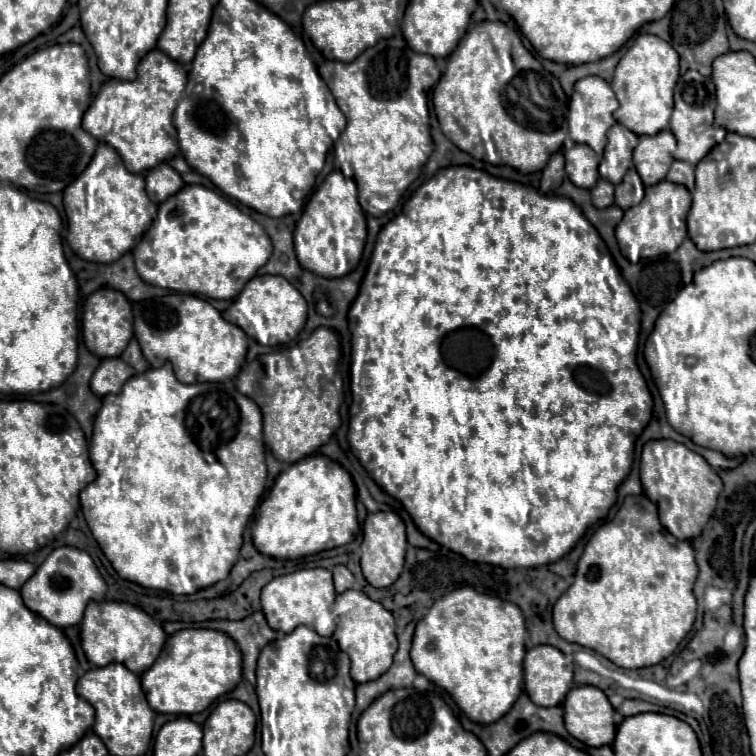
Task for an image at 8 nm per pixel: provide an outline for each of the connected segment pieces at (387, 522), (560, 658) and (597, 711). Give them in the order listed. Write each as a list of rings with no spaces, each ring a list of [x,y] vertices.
[[[394,512],[368,514],[364,520],[364,540],[362,540],[362,558],[360,558],[364,578],[374,588],[392,586],[404,568],[404,554],[406,554],[406,528],[402,518]]]
[[[538,644],[526,650],[524,690],[538,706],[558,706],[572,688],[572,658],[550,644]]]
[[[574,686],[562,704],[566,730],[586,746],[614,742],[614,708],[596,686]]]

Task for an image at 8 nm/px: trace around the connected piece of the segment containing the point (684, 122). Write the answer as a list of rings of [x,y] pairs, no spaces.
[[[688,70],[676,84],[674,90],[674,112],[670,118],[670,130],[676,136],[676,150],[674,150],[674,158],[676,160],[684,160],[690,164],[698,164],[712,146],[720,144],[726,136],[724,128],[716,128],[714,126],[714,108],[716,108],[716,90],[714,90],[714,82],[710,78],[704,78],[700,72],[696,70]]]

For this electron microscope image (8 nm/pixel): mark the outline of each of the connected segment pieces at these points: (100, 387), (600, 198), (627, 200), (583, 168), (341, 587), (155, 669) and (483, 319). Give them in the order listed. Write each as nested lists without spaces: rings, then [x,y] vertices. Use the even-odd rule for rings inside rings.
[[[106,358],[94,372],[90,388],[96,396],[104,398],[108,394],[118,394],[122,384],[134,374],[134,368],[120,358]]]
[[[598,180],[598,184],[590,190],[590,194],[596,208],[608,208],[614,204],[614,186],[608,180]]]
[[[630,168],[624,176],[624,180],[616,186],[616,204],[622,210],[628,210],[628,208],[636,206],[642,198],[644,198],[644,184],[642,184],[640,176],[636,174],[636,170]]]
[[[574,144],[564,152],[566,156],[566,174],[578,188],[592,188],[598,180],[598,164],[600,158],[590,146]]]
[[[344,564],[334,566],[332,574],[334,574],[334,586],[336,586],[336,592],[338,592],[338,594],[344,592],[344,590],[348,590],[348,588],[352,588],[354,576],[352,576],[352,572],[350,572]]]
[[[188,628],[180,630],[172,636],[168,636],[166,642],[170,648],[164,648],[160,652],[160,658],[142,674],[142,690],[146,692],[148,704],[162,714],[196,714],[206,710],[214,700],[218,700],[222,694],[230,692],[242,678],[242,654],[236,646],[236,642],[218,630],[208,628]]]
[[[470,166],[448,168],[422,184],[406,200],[402,214],[396,216],[390,226],[380,230],[366,280],[362,282],[360,294],[348,312],[352,345],[350,412],[355,418],[349,425],[350,448],[376,484],[404,504],[414,524],[428,538],[452,552],[462,554],[472,562],[488,562],[502,568],[538,568],[558,562],[574,548],[588,526],[606,518],[608,510],[616,502],[620,482],[630,472],[634,440],[652,416],[652,396],[636,366],[640,317],[639,304],[612,260],[604,240],[580,214],[574,202],[492,178],[489,173]],[[384,272],[394,272],[398,280],[386,280],[380,276]],[[572,376],[574,398],[570,392]]]

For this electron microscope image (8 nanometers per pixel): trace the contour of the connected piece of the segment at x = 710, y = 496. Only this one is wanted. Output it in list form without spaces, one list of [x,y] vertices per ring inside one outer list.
[[[650,440],[644,444],[640,458],[640,480],[646,496],[658,506],[662,526],[680,540],[690,540],[700,534],[722,490],[720,476],[700,454],[672,440]]]

